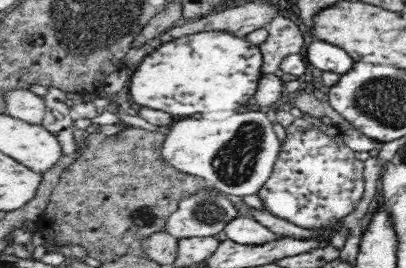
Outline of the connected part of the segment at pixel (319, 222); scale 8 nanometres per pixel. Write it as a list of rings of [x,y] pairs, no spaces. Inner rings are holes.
[[[303,113],[303,117],[295,118],[284,128],[285,135],[283,141],[280,141],[278,158],[274,163],[271,175],[256,194],[267,211],[296,226],[312,230],[335,225],[339,219],[349,215],[355,209],[356,203],[359,203],[359,199],[362,198],[364,162],[357,160],[355,152],[344,145],[342,131],[333,125],[326,125],[320,117]],[[298,128],[305,128],[306,132],[301,135],[297,132]]]

